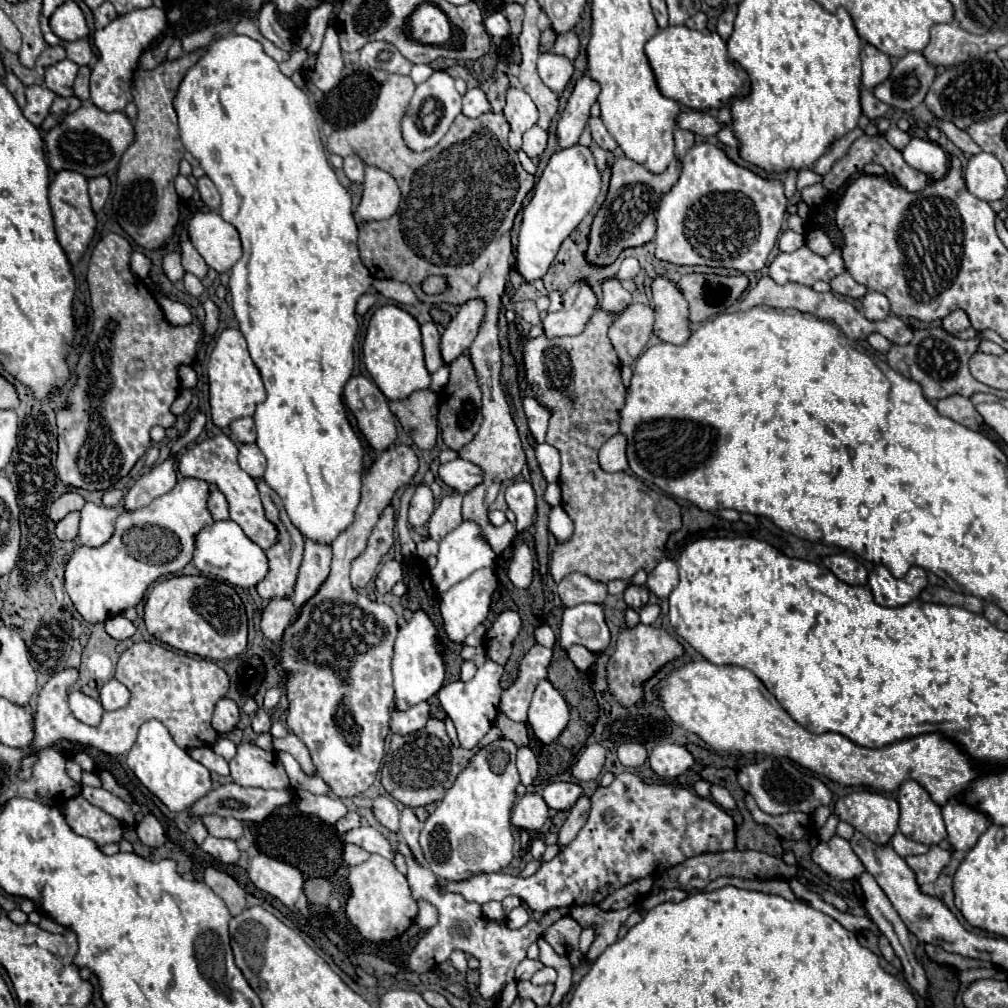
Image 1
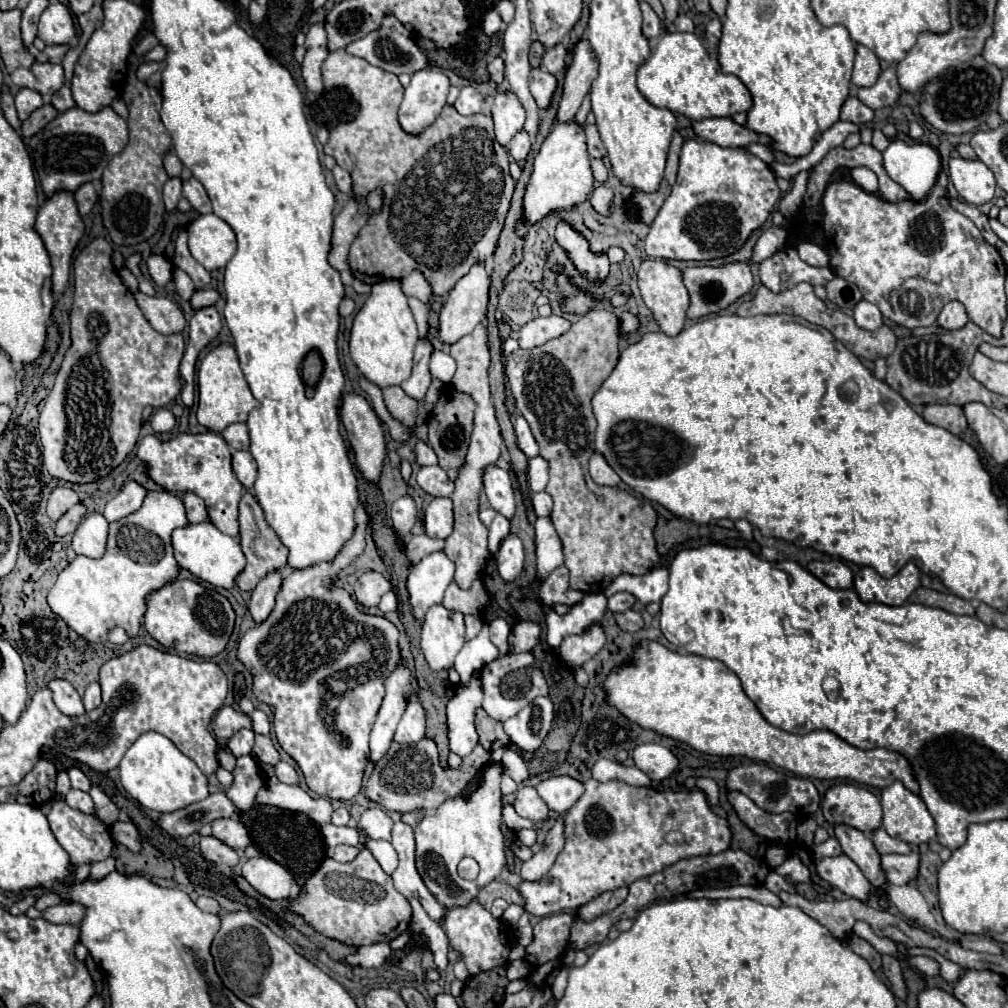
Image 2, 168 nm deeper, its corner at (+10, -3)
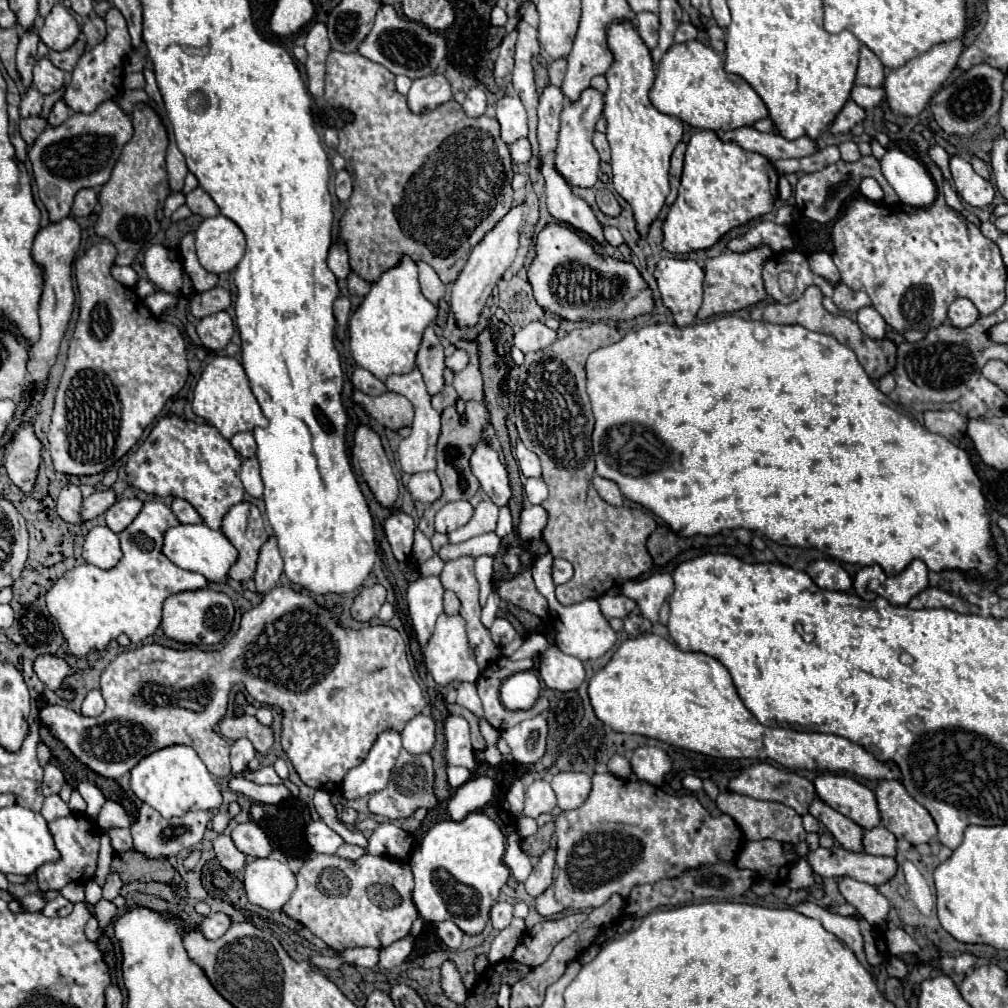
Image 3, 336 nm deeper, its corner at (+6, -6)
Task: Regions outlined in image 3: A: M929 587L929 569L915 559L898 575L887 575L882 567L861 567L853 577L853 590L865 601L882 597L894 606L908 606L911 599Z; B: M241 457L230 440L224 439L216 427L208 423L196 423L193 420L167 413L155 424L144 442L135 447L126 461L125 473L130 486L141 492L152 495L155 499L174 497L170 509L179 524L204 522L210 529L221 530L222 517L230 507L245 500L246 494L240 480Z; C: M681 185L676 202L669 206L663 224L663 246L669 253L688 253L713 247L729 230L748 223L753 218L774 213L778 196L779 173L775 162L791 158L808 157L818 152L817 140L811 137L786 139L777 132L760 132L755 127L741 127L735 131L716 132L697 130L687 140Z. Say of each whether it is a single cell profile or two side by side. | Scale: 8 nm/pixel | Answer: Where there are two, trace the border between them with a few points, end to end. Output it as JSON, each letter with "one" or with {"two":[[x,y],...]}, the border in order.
{"A":"one","B":{"two":[[174,498],[183,498],[195,510],[202,521]]},"C":{"two":[[719,132],[719,135],[727,141],[735,141],[747,150],[764,155],[773,163]]}}

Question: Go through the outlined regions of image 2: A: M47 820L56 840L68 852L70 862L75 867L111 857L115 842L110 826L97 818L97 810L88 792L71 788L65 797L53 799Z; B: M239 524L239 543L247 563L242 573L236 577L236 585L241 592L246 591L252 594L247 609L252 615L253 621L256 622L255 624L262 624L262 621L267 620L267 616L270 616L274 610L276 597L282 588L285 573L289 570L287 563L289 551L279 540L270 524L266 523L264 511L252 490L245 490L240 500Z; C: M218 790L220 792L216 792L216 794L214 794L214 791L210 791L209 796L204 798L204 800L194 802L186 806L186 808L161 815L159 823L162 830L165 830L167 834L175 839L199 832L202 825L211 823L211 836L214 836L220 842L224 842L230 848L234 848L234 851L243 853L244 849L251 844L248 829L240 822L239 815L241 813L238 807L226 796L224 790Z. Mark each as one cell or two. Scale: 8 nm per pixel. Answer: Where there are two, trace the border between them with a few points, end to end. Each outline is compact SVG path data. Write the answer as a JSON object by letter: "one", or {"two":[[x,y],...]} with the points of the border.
{"A":{"two":[[62,799],[75,809],[96,815]]},"B":{"two":[[284,573],[281,570],[271,571],[257,582],[251,593]]},"C":{"two":[[238,817],[222,817],[215,819],[211,823]]}}

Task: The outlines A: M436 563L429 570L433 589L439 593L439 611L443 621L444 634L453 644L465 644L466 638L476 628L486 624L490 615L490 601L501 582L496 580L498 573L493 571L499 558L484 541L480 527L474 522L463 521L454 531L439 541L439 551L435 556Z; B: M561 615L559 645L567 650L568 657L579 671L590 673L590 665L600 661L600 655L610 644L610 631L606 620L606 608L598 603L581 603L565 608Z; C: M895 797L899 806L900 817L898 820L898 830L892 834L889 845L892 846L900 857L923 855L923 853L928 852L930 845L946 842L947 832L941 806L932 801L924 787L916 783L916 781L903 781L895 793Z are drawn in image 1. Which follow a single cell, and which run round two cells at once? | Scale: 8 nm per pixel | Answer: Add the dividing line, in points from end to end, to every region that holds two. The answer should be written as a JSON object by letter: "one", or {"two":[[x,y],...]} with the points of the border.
{"A":{"two":[[492,568],[489,566],[477,568],[439,594]]},"B":{"two":[[567,650],[573,644],[581,644],[599,655]]},"C":{"two":[[898,830],[905,836],[928,846]]}}

